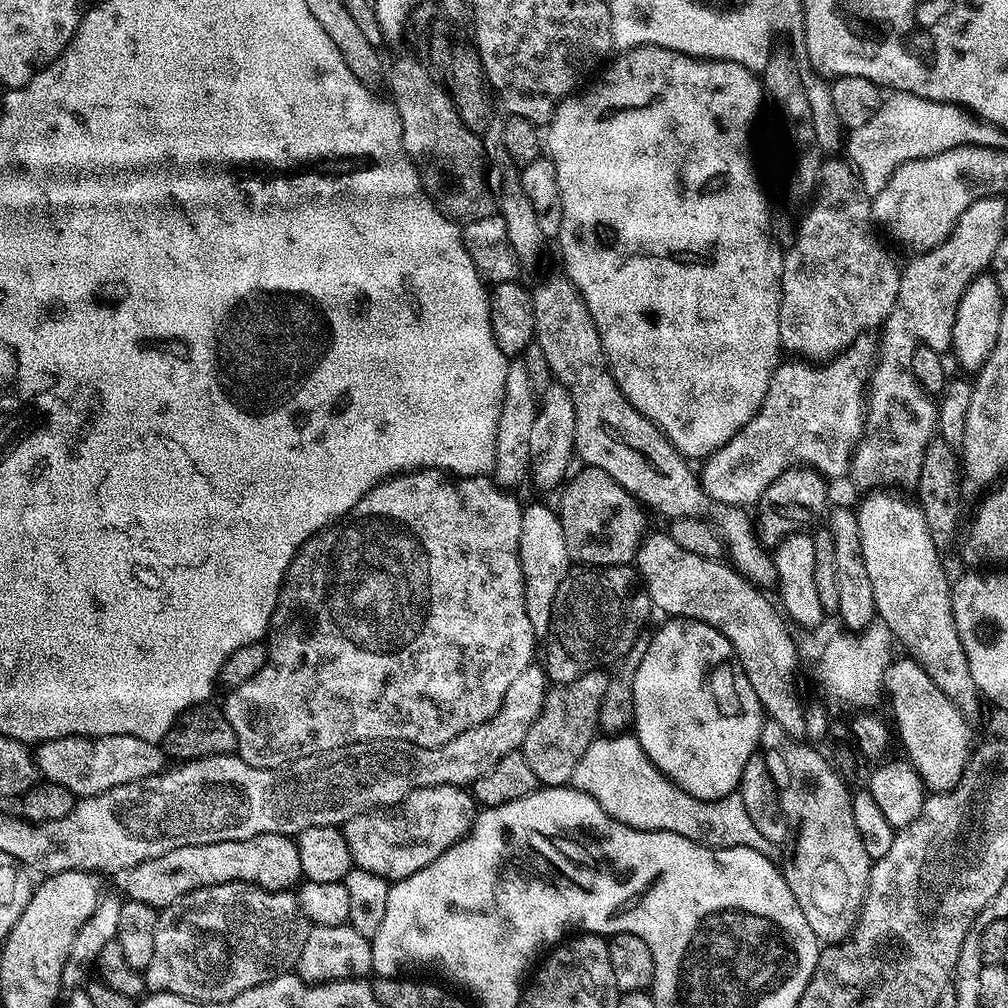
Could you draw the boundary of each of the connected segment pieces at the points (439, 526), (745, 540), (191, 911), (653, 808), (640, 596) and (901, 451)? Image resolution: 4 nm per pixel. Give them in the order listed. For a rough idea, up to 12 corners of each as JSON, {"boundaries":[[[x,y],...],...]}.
{"boundaries":[[[421,468],[284,575],[222,703],[278,768],[440,748],[533,663],[522,504]],[[531,289],[534,343],[574,402],[575,455],[645,509],[705,519],[776,583],[743,507],[718,504],[622,394],[580,291]],[[237,880],[157,915],[149,993],[208,1006],[289,975],[309,921]],[[635,735],[586,746],[570,784],[634,830],[781,859],[739,791],[686,794]],[[576,566],[552,599],[553,685],[615,665],[652,599],[635,567]],[[904,296],[881,324],[848,476],[910,490],[939,407]]]}

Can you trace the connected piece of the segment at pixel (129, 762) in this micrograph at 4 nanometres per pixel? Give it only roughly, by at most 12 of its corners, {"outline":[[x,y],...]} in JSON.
{"outline":[[59,736],[35,745],[37,773],[77,798],[155,776],[159,743]]}

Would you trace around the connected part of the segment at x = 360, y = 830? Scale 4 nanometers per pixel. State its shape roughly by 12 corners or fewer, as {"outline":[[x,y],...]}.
{"outline":[[467,787],[414,790],[342,825],[355,867],[395,882],[467,836]]}

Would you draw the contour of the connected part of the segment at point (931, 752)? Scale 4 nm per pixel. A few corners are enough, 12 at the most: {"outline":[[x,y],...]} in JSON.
{"outline":[[916,660],[886,692],[925,789],[949,792],[973,747],[969,721]]}

